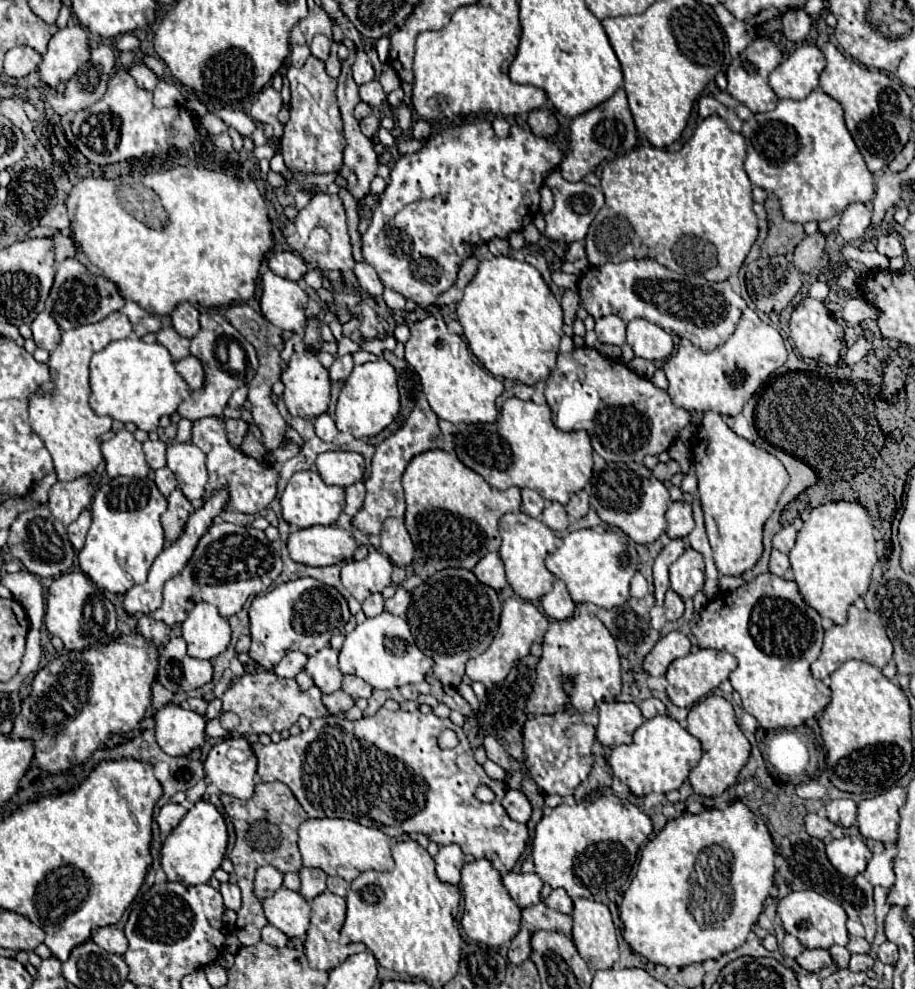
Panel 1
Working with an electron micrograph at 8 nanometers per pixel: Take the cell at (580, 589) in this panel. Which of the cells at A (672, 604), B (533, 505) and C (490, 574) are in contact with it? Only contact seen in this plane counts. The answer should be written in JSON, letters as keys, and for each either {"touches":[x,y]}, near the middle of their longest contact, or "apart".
{"A":"apart","B":"apart","C":"apart"}

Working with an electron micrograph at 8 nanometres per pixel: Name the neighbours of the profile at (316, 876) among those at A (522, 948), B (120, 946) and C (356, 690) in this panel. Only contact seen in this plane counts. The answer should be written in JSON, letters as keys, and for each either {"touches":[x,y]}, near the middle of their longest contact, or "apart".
{"A":"apart","B":"apart","C":"apart"}

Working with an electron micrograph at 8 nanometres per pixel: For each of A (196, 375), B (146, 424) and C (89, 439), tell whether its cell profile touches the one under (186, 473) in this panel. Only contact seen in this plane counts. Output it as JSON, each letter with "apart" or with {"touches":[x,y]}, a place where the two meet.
{"A":"apart","B":"apart","C":"apart"}

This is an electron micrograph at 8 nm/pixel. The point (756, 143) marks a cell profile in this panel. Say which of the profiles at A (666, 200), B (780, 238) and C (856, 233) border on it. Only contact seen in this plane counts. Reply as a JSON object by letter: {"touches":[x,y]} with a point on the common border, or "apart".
{"A":{"touches":[745,158]},"B":{"touches":[782,211]},"C":{"touches":[854,203]}}

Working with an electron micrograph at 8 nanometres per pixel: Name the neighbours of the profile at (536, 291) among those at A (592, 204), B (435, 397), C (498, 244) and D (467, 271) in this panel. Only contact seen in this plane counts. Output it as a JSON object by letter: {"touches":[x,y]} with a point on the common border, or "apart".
{"A":"apart","B":{"touches":[478,360]},"C":{"touches":[499,255]},"D":{"touches":[474,275]}}

